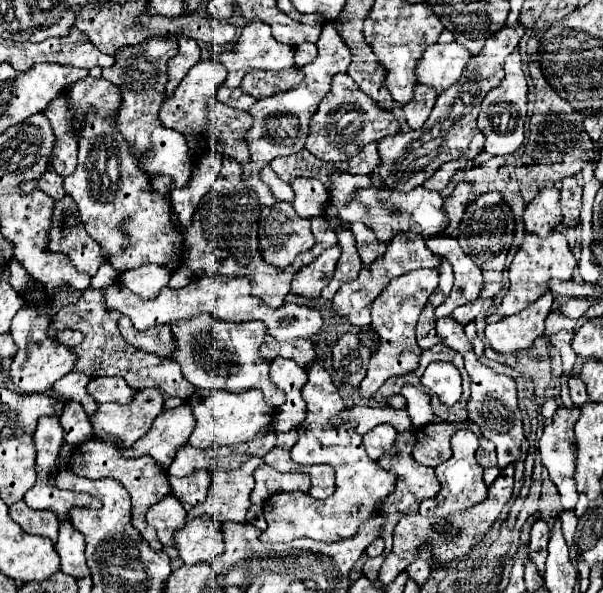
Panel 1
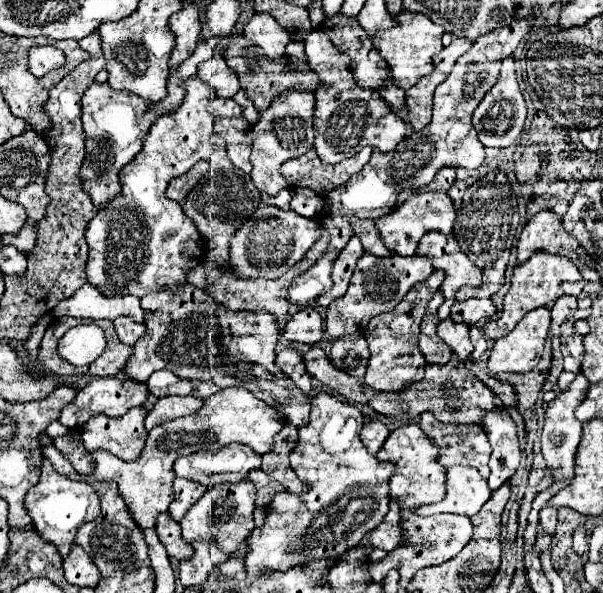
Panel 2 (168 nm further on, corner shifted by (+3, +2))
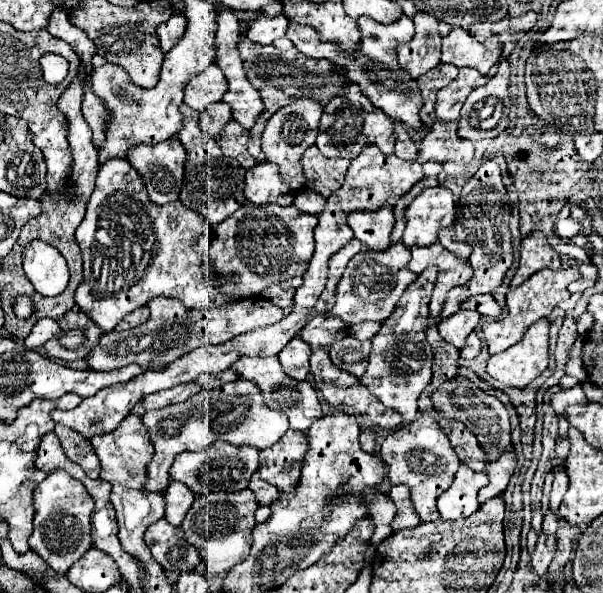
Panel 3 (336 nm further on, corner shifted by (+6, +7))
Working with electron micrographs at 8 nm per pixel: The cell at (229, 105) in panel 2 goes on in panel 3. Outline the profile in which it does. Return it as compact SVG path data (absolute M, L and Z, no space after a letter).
M217 102L213 104L209 110L201 112L201 130L205 134L209 134L213 140L219 140L221 134L221 126L225 122L231 120L231 112L229 112L229 104L225 102Z

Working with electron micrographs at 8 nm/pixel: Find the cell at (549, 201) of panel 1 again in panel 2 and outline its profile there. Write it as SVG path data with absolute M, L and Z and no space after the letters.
M550 211L538 213L522 231L518 239L518 265L526 263L536 251L546 251L550 255L576 255L578 241L564 233L560 217Z

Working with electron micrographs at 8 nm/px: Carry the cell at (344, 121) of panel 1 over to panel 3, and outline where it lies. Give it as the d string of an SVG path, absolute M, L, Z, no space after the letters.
M337 68L337 76L341 76L341 80L345 80L345 92L341 96L333 96L325 106L323 106L323 116L321 116L321 124L319 124L319 134L317 134L317 148L321 150L323 156L327 158L347 158L353 160L361 154L361 150L367 144L377 144L381 148L383 154L391 154L395 148L395 122L391 116L387 116L385 112L381 112L379 108L375 108L371 104L371 100L361 94L359 86L351 84L345 78L345 70Z

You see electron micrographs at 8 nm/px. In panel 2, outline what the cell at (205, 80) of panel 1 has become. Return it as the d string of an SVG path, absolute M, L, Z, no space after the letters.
M190 77L186 83L186 97L176 113L160 117L150 133L144 137L144 149L138 153L136 159L132 159L122 171L120 171L120 193L102 207L92 221L86 227L86 243L90 247L88 263L86 263L86 277L88 283L98 287L102 295L114 297L114 295L134 295L142 299L148 293L154 291L176 291L178 285L186 285L186 273L200 265L204 257L208 257L206 241L198 233L192 219L186 217L180 203L168 199L164 195L166 185L172 177L186 173L194 163L202 159L210 159L214 145L212 145L212 131L214 131L214 117L208 113L210 103L210 89L200 81L200 77Z

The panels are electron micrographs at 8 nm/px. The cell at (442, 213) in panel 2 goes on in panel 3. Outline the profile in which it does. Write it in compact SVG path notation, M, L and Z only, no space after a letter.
M425 188L405 208L405 232L401 242L411 246L429 246L437 240L441 228L451 226L455 220L455 196L449 188Z

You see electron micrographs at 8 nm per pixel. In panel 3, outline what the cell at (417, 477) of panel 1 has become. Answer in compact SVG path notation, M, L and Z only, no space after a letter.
M421 414L411 424L405 424L393 432L389 432L381 444L381 458L387 464L387 478L391 484L405 484L411 488L411 502L415 512L423 522L433 522L439 518L435 508L435 500L441 492L445 492L457 472L459 458L449 444L449 438L437 424L431 414Z

